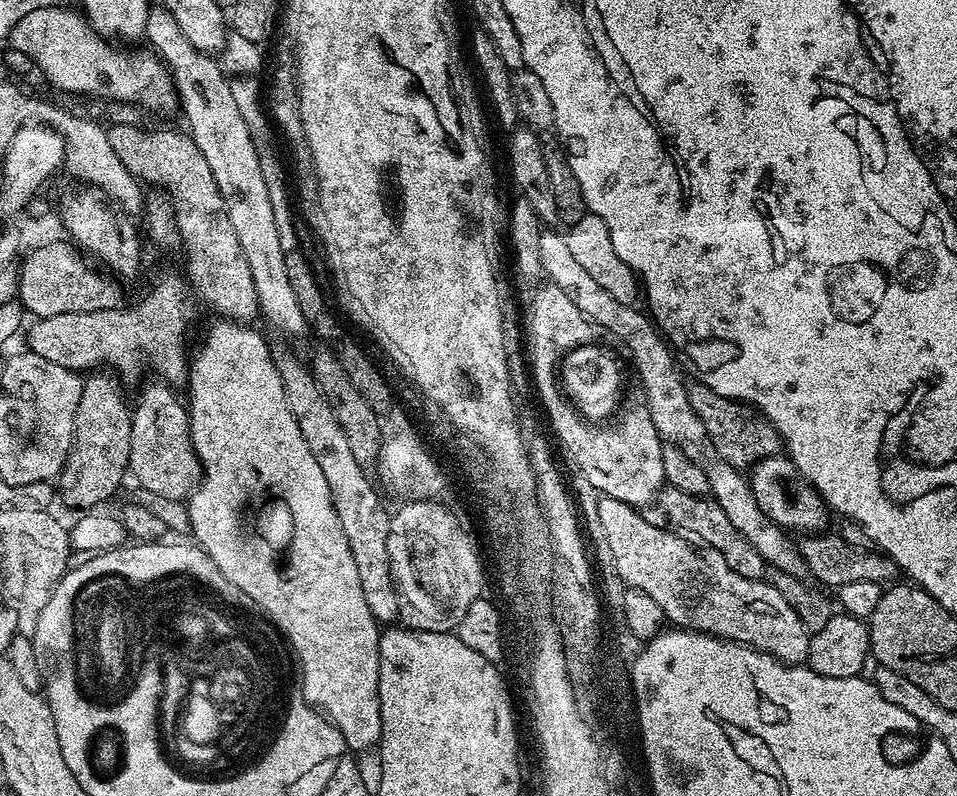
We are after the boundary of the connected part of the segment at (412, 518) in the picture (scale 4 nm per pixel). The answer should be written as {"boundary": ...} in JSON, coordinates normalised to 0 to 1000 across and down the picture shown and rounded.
{"boundary":[[[431,626],[419,636],[415,643],[411,642],[405,649],[405,670],[403,671],[403,691],[408,691],[408,716],[410,725],[414,732],[414,740],[418,744],[418,753],[433,773],[424,779],[425,788],[436,789],[439,794],[471,794],[479,786],[479,781],[483,781],[483,771],[487,771],[487,766],[491,766],[491,756],[503,753],[506,739],[506,714],[508,716],[507,705],[504,702],[503,690],[496,683],[491,675],[485,670],[483,660],[476,655],[476,648],[468,638],[463,638],[457,629],[451,626]]]}

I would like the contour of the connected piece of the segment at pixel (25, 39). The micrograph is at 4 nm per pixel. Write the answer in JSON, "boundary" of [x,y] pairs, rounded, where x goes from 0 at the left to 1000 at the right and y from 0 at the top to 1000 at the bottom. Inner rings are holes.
{"boundary":[[[62,4],[40,13],[31,13],[13,35],[11,59],[23,63],[23,68],[31,72],[34,82],[63,116],[76,116],[79,123],[108,123],[113,128],[141,131],[147,137],[160,136],[163,141],[171,141],[185,129],[184,109],[180,106],[180,94],[171,84],[171,77],[162,65],[150,60],[138,60],[133,65],[130,60],[120,60],[116,49],[110,48],[92,29],[87,14],[78,9],[66,10]]]}

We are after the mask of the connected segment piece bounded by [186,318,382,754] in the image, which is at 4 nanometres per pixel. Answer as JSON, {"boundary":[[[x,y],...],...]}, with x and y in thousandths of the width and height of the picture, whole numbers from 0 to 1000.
{"boundary":[[[237,399],[227,401],[227,407],[217,412],[209,438],[199,447],[194,489],[194,511],[199,530],[199,550],[203,555],[203,565],[209,577],[211,602],[206,608],[201,622],[194,629],[196,639],[196,661],[204,682],[212,688],[214,696],[245,731],[253,746],[257,746],[272,763],[273,769],[293,790],[293,798],[303,810],[311,835],[313,866],[322,883],[339,898],[351,916],[362,927],[364,938],[369,946],[377,947],[390,941],[397,933],[397,873],[395,872],[395,847],[397,845],[397,795],[398,785],[394,784],[391,771],[387,771],[387,761],[382,761],[382,751],[378,746],[378,730],[374,726],[374,711],[370,711],[370,696],[366,691],[366,681],[362,681],[362,666],[357,666],[357,656],[353,653],[353,641],[347,634],[345,611],[341,611],[341,595],[336,595],[336,585],[328,570],[324,570],[324,560],[320,560],[320,550],[316,550],[316,540],[311,540],[311,525],[303,515],[303,505],[299,505],[299,490],[295,480],[295,470],[288,459],[286,442],[280,438],[280,432],[266,417],[259,412],[258,406],[248,405]]]}

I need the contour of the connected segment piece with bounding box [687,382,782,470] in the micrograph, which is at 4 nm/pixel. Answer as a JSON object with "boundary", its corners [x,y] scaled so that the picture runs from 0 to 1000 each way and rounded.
{"boundary":[[[730,480],[720,481],[718,486],[721,510],[725,520],[729,520],[740,546],[739,557],[744,558],[745,565],[748,567],[745,569],[751,577],[777,590],[791,578],[816,572],[817,549],[813,545],[813,540],[786,509],[746,495],[737,482]]]}

